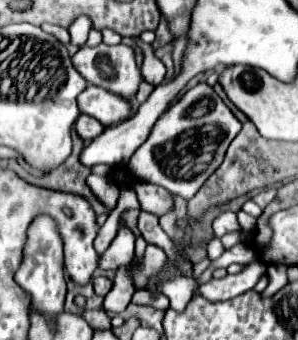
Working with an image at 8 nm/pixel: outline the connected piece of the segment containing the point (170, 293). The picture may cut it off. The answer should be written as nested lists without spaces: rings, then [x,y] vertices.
[[[207,268],[199,278],[191,278],[191,276],[175,276],[175,278],[171,278],[171,280],[165,280],[163,284],[161,284],[161,294],[165,294],[169,300],[171,300],[171,308],[173,310],[177,310],[177,312],[181,312],[185,306],[187,306],[187,302],[191,300],[191,296],[193,296],[193,292],[195,292],[195,288],[199,288],[201,284],[205,284],[205,282],[209,282],[213,276],[211,276],[211,268]]]

